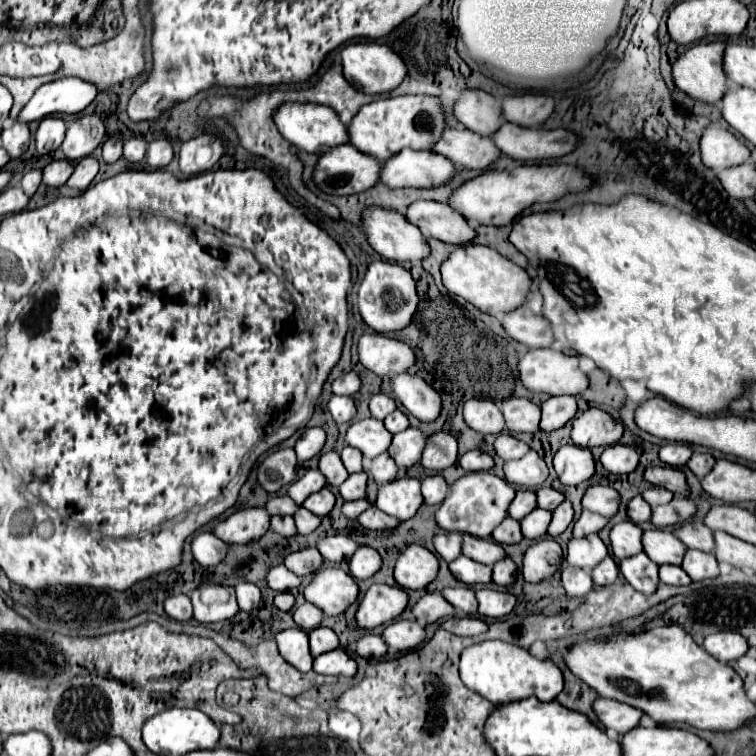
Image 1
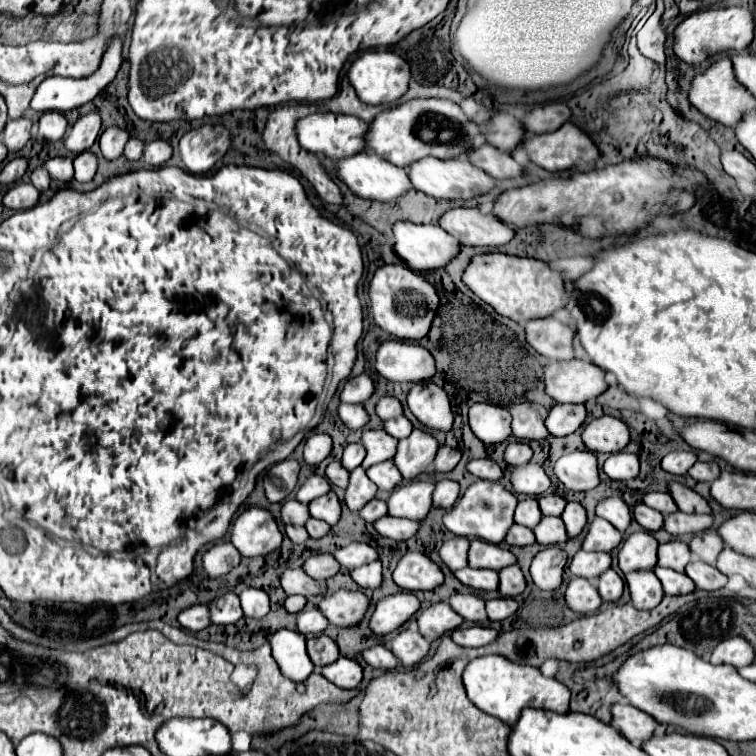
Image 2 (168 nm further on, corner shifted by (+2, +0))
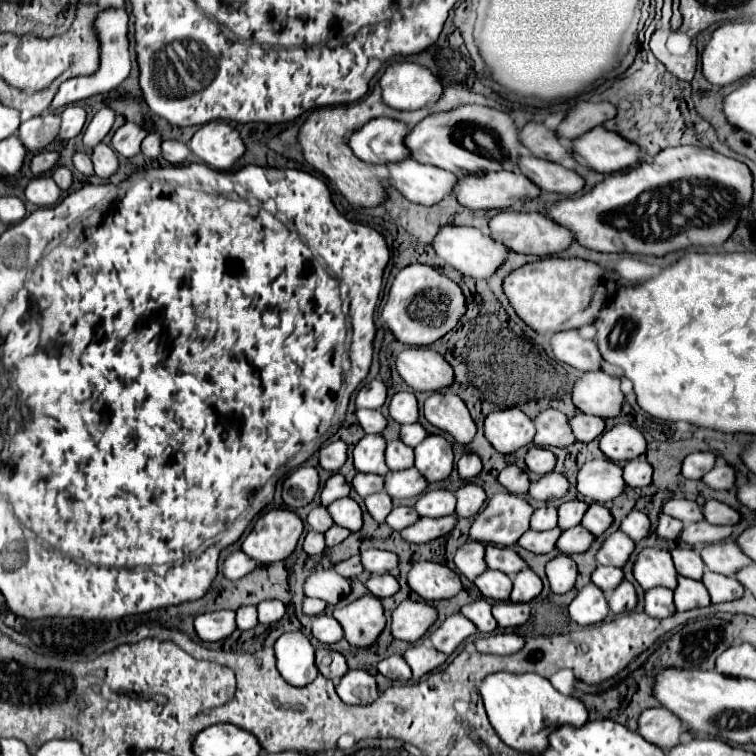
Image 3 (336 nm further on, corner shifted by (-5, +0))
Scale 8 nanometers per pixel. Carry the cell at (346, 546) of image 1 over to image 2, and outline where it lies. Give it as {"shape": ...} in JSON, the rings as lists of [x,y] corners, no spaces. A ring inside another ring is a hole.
{"shape":[[[350,543],[342,549],[338,549],[334,553],[334,557],[338,559],[338,563],[346,569],[356,569],[356,567],[362,567],[362,565],[368,565],[372,561],[378,559],[378,551],[374,547],[370,547],[368,543]]]}

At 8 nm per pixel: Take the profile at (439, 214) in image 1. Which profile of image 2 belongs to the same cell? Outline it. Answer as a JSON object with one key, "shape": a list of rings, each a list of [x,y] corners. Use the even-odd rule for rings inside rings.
{"shape":[[[450,209],[442,215],[440,227],[458,237],[462,245],[480,247],[502,247],[514,237],[514,227],[498,219],[496,215],[484,215],[480,209]]]}

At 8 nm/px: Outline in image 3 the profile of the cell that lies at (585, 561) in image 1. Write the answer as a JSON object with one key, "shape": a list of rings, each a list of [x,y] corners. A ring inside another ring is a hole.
{"shape":[[[597,565],[595,571],[591,573],[591,581],[607,595],[613,587],[619,585],[619,581],[623,579],[623,571],[619,567],[605,567],[605,565]]]}

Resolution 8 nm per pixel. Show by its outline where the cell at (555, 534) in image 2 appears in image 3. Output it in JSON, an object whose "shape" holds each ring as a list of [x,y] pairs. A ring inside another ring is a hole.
{"shape":[[[575,525],[573,529],[565,529],[561,531],[561,537],[557,539],[557,549],[565,555],[575,555],[575,553],[583,553],[589,549],[589,545],[593,543],[593,535],[589,531],[585,531],[581,525]]]}

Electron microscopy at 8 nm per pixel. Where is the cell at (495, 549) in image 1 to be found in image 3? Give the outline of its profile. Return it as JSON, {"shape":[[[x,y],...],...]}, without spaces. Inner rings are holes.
{"shape":[[[485,545],[485,563],[489,569],[497,569],[507,575],[515,575],[527,567],[527,563],[513,549],[497,545]]]}

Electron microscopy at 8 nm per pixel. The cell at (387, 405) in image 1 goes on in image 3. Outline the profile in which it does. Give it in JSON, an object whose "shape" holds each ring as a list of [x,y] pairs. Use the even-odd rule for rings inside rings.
{"shape":[[[397,393],[389,403],[389,415],[397,423],[415,423],[417,421],[417,399],[413,393]]]}

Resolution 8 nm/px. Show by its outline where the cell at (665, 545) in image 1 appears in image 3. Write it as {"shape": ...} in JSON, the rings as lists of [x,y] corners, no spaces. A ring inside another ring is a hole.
{"shape":[[[675,547],[671,551],[671,555],[673,555],[673,563],[675,563],[675,569],[679,575],[689,577],[689,579],[697,579],[697,581],[703,577],[705,565],[703,565],[703,559],[699,553],[695,553],[693,549]]]}

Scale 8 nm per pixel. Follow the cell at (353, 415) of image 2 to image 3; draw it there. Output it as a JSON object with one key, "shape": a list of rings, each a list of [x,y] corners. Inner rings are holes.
{"shape":[[[357,409],[357,419],[359,425],[363,427],[365,433],[381,433],[387,425],[385,417],[381,415],[381,411],[373,411],[373,409]]]}

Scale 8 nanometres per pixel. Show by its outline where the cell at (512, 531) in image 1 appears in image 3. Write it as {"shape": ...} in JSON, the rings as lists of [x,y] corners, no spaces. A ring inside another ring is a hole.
{"shape":[[[555,527],[551,531],[541,531],[541,533],[529,529],[529,531],[523,533],[523,537],[517,543],[523,549],[533,551],[533,553],[549,553],[549,551],[555,549],[555,541],[557,541],[559,535],[561,535],[561,529],[559,527]]]}

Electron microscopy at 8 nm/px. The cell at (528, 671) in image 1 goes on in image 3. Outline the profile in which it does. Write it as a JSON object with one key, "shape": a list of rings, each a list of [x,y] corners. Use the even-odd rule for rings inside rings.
{"shape":[[[509,671],[489,673],[479,685],[479,693],[483,697],[483,705],[487,717],[497,731],[497,735],[511,747],[519,751],[527,751],[531,755],[539,755],[547,747],[547,735],[563,723],[581,727],[587,721],[585,705],[569,695],[559,693],[549,679],[537,673],[515,675]]]}

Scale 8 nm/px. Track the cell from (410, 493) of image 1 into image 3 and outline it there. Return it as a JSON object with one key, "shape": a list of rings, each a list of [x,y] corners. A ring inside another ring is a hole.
{"shape":[[[445,489],[421,493],[415,499],[415,509],[421,517],[445,517],[455,513],[455,495]]]}

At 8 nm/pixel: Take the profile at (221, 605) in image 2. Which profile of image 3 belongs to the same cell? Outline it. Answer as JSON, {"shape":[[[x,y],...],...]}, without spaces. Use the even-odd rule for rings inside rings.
{"shape":[[[243,605],[243,607],[239,607],[237,611],[237,627],[239,629],[253,629],[259,621],[257,621],[257,609],[255,607],[251,607],[251,605]]]}

